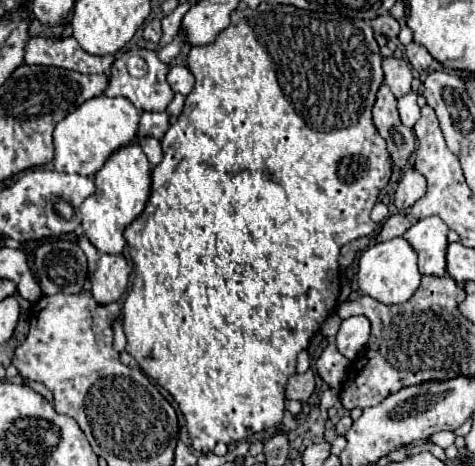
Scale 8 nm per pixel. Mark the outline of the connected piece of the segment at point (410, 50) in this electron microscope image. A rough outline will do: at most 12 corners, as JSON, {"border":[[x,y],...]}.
{"border":[[417,43],[405,47],[407,61],[419,73],[435,67],[429,51]]}

